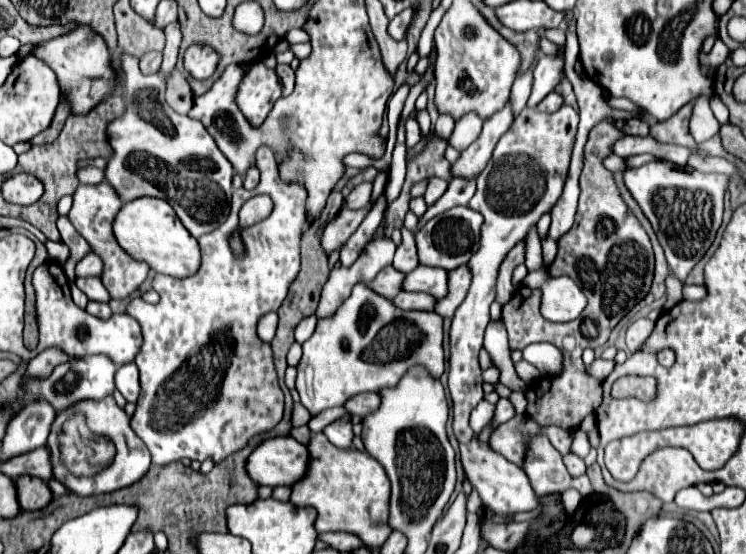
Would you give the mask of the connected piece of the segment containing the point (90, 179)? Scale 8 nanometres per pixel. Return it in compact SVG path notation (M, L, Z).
M86 165L86 167L78 167L76 171L76 177L80 183L86 183L86 185L98 185L104 181L104 171L94 167L94 165Z

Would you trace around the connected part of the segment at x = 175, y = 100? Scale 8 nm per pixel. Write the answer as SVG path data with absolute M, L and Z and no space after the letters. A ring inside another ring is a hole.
M176 69L168 79L166 101L176 113L182 113L182 115L186 115L194 105L194 97L192 97L192 89L190 89L188 78Z

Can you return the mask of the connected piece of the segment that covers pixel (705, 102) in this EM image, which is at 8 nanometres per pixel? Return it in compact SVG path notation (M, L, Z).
M700 96L693 107L689 130L696 143L702 143L718 134L721 125L715 119L707 96Z

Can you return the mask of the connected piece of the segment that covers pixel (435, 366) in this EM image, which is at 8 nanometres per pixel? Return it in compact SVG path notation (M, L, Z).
M360 281L334 317L320 319L312 337L302 343L304 355L296 379L300 401L312 415L318 415L324 409L344 405L358 393L398 385L412 367L424 367L434 379L440 379L446 369L442 341L444 321L438 313L402 311Z

